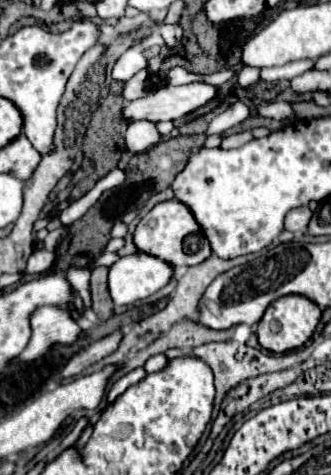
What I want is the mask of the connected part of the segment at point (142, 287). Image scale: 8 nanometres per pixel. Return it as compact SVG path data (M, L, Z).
M133 253L109 267L109 295L115 305L131 305L165 287L171 275L173 269L165 261L153 255Z

